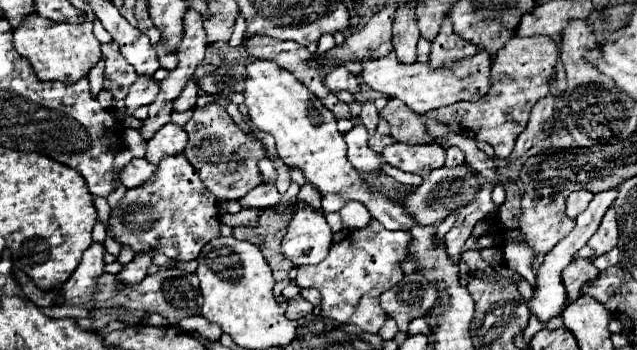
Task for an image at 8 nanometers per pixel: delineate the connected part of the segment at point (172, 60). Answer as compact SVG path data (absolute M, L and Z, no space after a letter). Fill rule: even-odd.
M158 49L158 61L160 61L160 67L164 67L168 71L172 71L178 65L178 57L172 53L166 53L164 49Z

